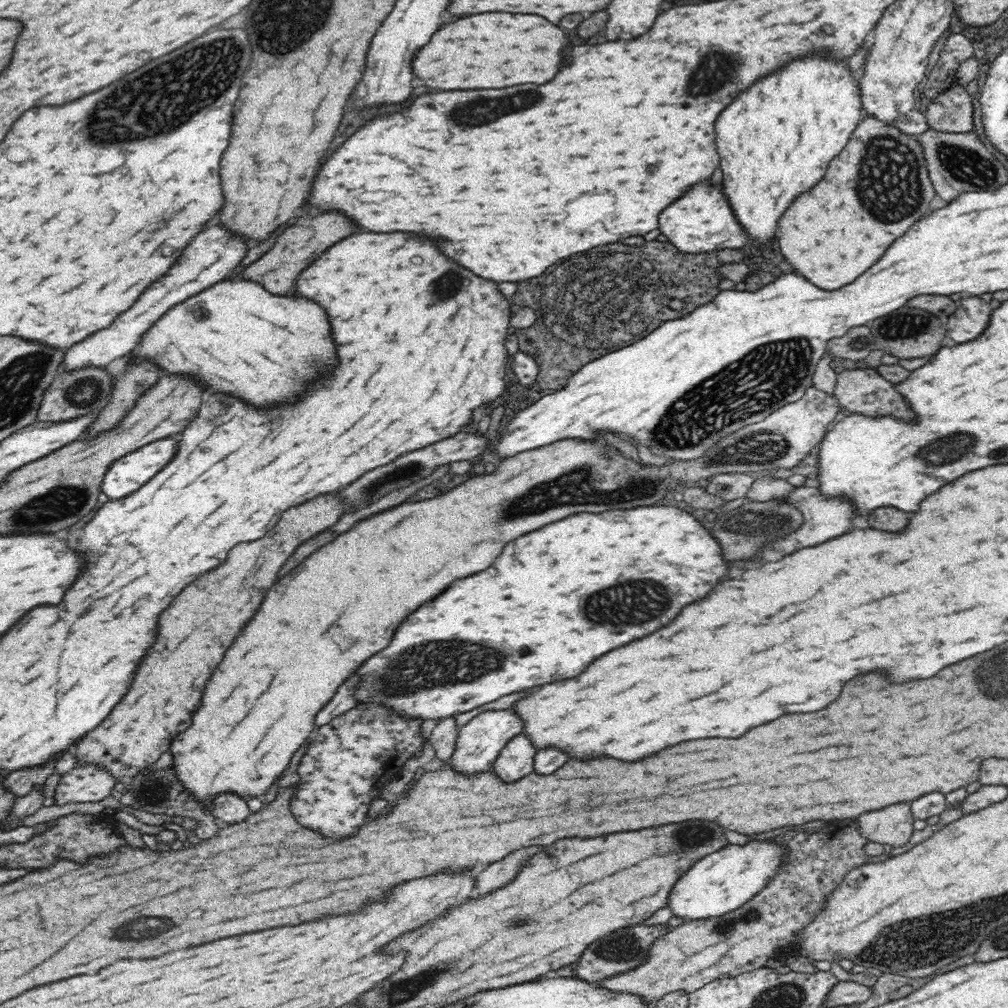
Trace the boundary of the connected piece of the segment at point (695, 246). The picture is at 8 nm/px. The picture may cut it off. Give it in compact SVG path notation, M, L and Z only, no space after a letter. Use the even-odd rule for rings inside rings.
M694 184L678 202L672 202L660 214L660 232L676 249L690 254L707 253L718 249L751 250L744 227L740 225L720 184Z

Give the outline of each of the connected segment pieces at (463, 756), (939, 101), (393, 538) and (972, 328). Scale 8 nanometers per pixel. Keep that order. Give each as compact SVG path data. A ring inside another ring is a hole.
M510 708L510 710L488 710L474 716L467 724L459 728L456 750L452 756L456 770L460 770L462 774L472 774L472 772L476 774L476 772L492 768L492 762L496 760L500 750L506 746L506 742L510 738L514 738L516 734L520 734L522 730L524 730L524 722L514 712L514 708Z
M956 84L940 92L925 111L929 128L949 133L970 132L972 100L964 85Z
M812 385L800 400L775 410L762 422L743 426L723 436L705 455L694 460L676 460L668 466L644 468L622 454L614 454L616 448L610 444L568 438L558 444L516 454L516 458L504 458L492 474L474 476L442 496L422 502L404 502L357 522L348 532L310 554L268 590L258 614L254 614L250 624L234 640L226 658L208 680L206 692L202 694L202 706L194 712L190 726L170 746L178 778L204 804L208 804L210 796L218 792L234 792L240 798L248 794L266 794L314 730L318 711L346 679L354 676L354 670L366 658L390 644L390 638L402 618L442 594L454 580L492 566L494 558L500 556L502 548L510 540L578 512L598 514L618 508L654 506L664 498L664 494L681 489L688 482L706 480L719 474L793 469L821 443L827 433L826 426L841 410L834 396Z
M979 296L962 298L954 314L946 318L948 320L947 336L958 344L974 340L986 328L990 314L992 314L992 308L989 303L984 302Z

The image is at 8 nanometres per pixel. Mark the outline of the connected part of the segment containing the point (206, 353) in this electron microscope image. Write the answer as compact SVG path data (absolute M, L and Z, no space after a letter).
M246 280L218 282L174 306L152 326L150 332L142 336L140 348L134 352L136 360L150 358L170 374L194 376L206 388L212 388L212 392L224 390L256 406L294 402L294 398L306 388L308 380L316 378L318 372L328 374L334 364L334 356L336 352L330 336L330 324L320 306L304 298L272 296L262 286Z

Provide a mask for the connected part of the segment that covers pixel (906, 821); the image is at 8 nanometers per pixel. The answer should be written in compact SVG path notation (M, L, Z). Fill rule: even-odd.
M894 804L884 810L858 816L858 832L869 840L888 846L904 846L914 831L910 804Z

